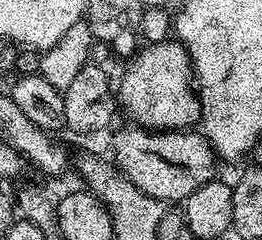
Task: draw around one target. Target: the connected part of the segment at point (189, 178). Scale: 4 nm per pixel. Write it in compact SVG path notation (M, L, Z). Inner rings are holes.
M133 124L127 125L127 127L122 129L114 138L112 144L114 155L112 158L122 174L128 180L132 180L132 184L140 192L147 193L148 196L169 204L182 204L185 203L188 196L192 196L192 192L196 192L196 188L208 184L215 177L214 162L216 163L216 155L205 134L195 132L190 128L155 132Z

